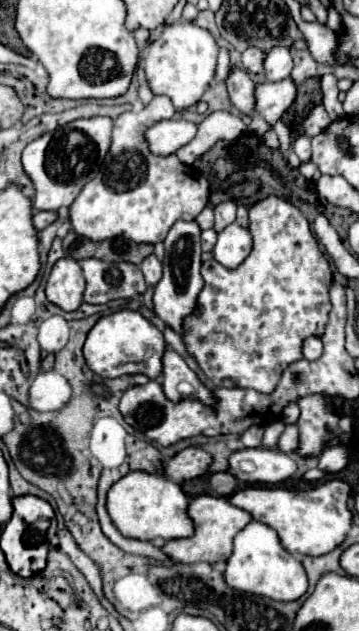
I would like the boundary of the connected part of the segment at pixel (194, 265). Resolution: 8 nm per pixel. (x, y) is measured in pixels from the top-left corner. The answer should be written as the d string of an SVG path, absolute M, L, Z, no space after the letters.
M179 220L173 224L173 228L169 230L167 238L165 238L165 258L163 258L163 278L157 282L155 286L155 314L161 318L161 322L171 328L173 332L177 332L179 336L185 334L183 328L183 320L185 316L193 314L193 310L197 308L197 296L203 288L203 280L201 280L201 244L199 238L201 230L197 226L197 222L185 222Z

